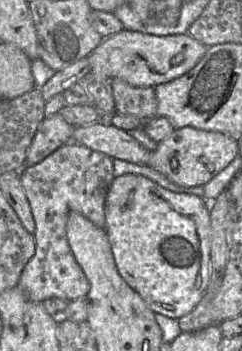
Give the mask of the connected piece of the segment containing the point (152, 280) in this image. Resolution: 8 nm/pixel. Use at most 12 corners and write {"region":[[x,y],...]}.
{"region":[[128,173],[104,230],[123,280],[179,319],[209,282],[209,202]]}

